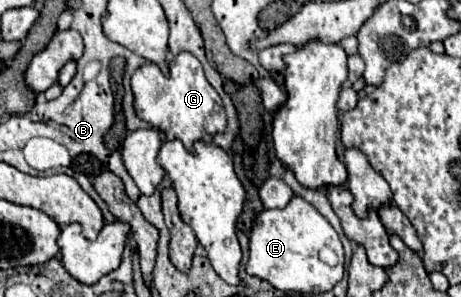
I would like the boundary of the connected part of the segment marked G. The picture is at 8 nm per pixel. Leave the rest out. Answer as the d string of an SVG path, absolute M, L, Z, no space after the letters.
M178 53L170 65L170 75L164 77L158 65L144 63L132 75L134 109L140 119L160 129L168 141L178 139L190 149L194 141L226 131L226 111L220 95L206 81L200 61L192 53Z

